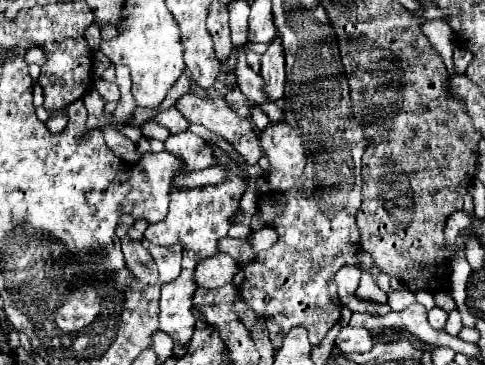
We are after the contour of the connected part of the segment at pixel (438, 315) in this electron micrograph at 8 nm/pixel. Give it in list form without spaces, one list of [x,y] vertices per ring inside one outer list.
[[[437,306],[429,310],[429,324],[431,324],[435,330],[443,330],[445,320],[447,320],[447,312],[445,312],[445,310],[441,310],[441,308],[437,308]]]

